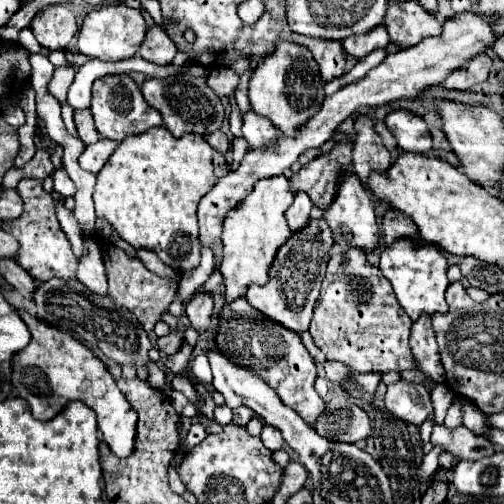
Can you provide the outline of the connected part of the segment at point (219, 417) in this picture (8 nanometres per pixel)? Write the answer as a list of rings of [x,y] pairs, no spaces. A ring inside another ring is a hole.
[[[216,406],[214,416],[212,416],[220,426],[226,426],[232,422],[232,410],[228,406]]]

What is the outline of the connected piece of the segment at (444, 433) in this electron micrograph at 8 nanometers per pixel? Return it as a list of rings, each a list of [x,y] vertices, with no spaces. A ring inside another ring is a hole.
[[[436,424],[432,432],[432,444],[442,444],[446,452],[456,454],[458,460],[480,460],[494,454],[492,442],[472,434],[466,426],[442,430],[442,426]]]

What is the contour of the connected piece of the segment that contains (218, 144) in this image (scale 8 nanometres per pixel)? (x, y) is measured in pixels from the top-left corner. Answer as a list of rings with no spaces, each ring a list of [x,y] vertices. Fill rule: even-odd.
[[[222,130],[210,134],[210,136],[206,138],[206,142],[208,142],[214,150],[218,150],[218,152],[222,152],[222,154],[226,154],[228,148],[230,148],[230,142],[228,142],[228,138],[226,138],[226,134],[224,134]]]

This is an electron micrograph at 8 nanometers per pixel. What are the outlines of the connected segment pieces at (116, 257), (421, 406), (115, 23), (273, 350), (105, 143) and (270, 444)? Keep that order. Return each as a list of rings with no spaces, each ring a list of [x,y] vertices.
[[[104,244],[102,252],[104,252],[104,262],[106,262],[106,272],[108,272],[108,294],[112,296],[112,300],[118,306],[124,306],[130,312],[134,312],[146,332],[152,332],[154,324],[168,310],[168,306],[174,298],[176,284],[168,278],[160,278],[160,276],[152,274],[150,270],[146,270],[146,266],[140,260],[126,256],[126,252],[116,246]]]
[[[398,380],[388,386],[386,392],[386,408],[390,414],[398,416],[404,422],[410,422],[414,426],[422,426],[422,422],[432,412],[432,402],[426,398],[428,390],[422,388],[422,384]]]
[[[110,4],[102,6],[98,10],[92,10],[78,32],[78,50],[88,56],[88,58],[98,58],[98,60],[110,60],[118,62],[124,58],[130,58],[138,52],[144,36],[146,36],[146,22],[142,18],[140,10],[128,8],[124,4]]]
[[[246,298],[234,300],[222,308],[216,342],[232,362],[258,374],[270,388],[274,388],[280,400],[296,410],[306,424],[314,424],[314,420],[324,412],[326,404],[314,390],[316,366],[300,336],[280,324],[266,320],[246,302]]]
[[[100,138],[98,142],[90,144],[82,152],[82,156],[78,158],[78,162],[80,162],[80,166],[84,170],[88,170],[92,174],[98,174],[102,170],[102,166],[108,162],[108,158],[112,156],[112,152],[116,150],[116,146],[118,146],[118,142],[114,142],[110,138]]]
[[[264,426],[264,430],[262,430],[262,434],[260,434],[260,438],[262,438],[262,444],[266,446],[266,448],[270,448],[270,450],[280,450],[282,446],[284,446],[284,440],[282,440],[282,434],[274,428],[274,426]]]

